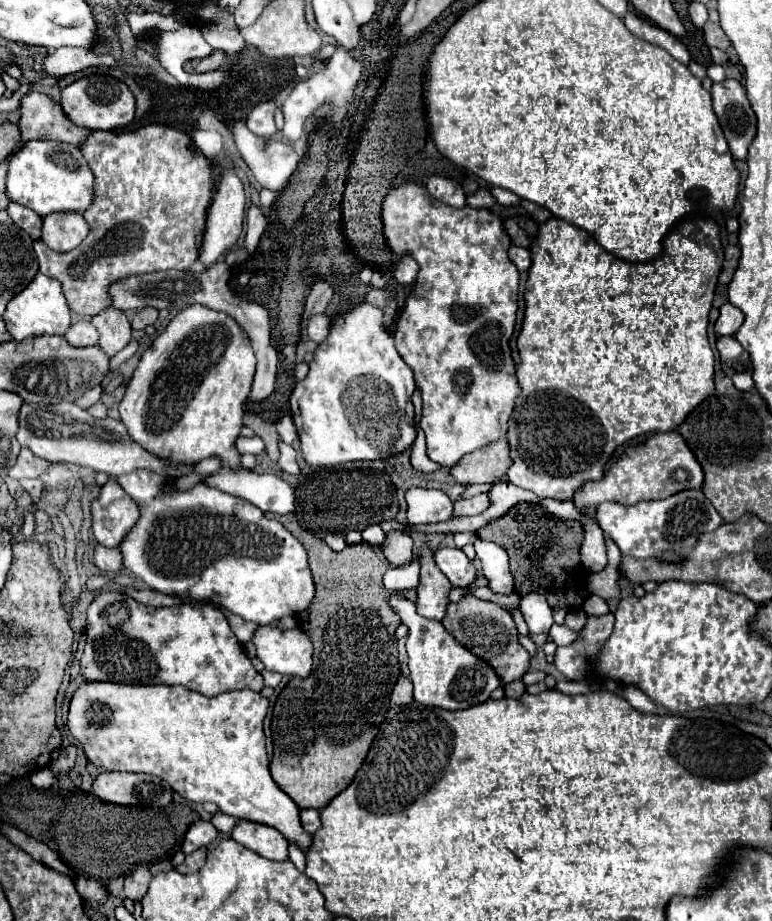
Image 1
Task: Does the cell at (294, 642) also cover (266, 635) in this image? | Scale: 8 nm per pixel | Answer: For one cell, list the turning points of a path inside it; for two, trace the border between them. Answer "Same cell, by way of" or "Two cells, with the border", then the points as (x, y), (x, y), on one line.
Same cell, by way of (272, 646)

